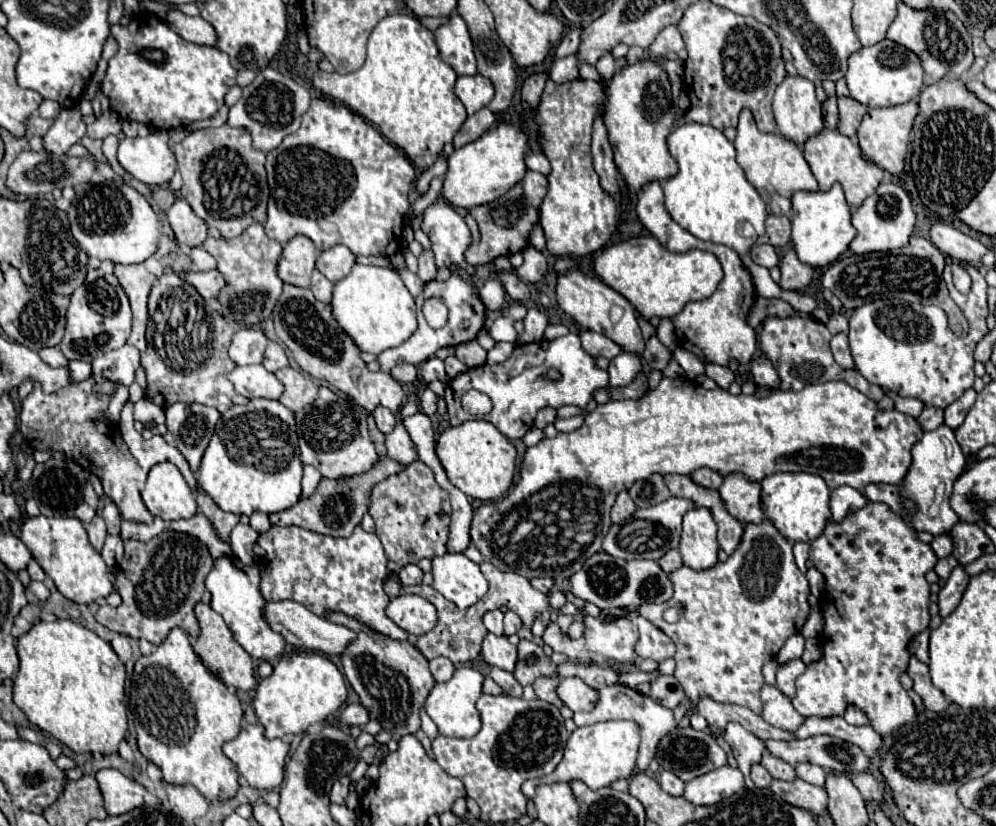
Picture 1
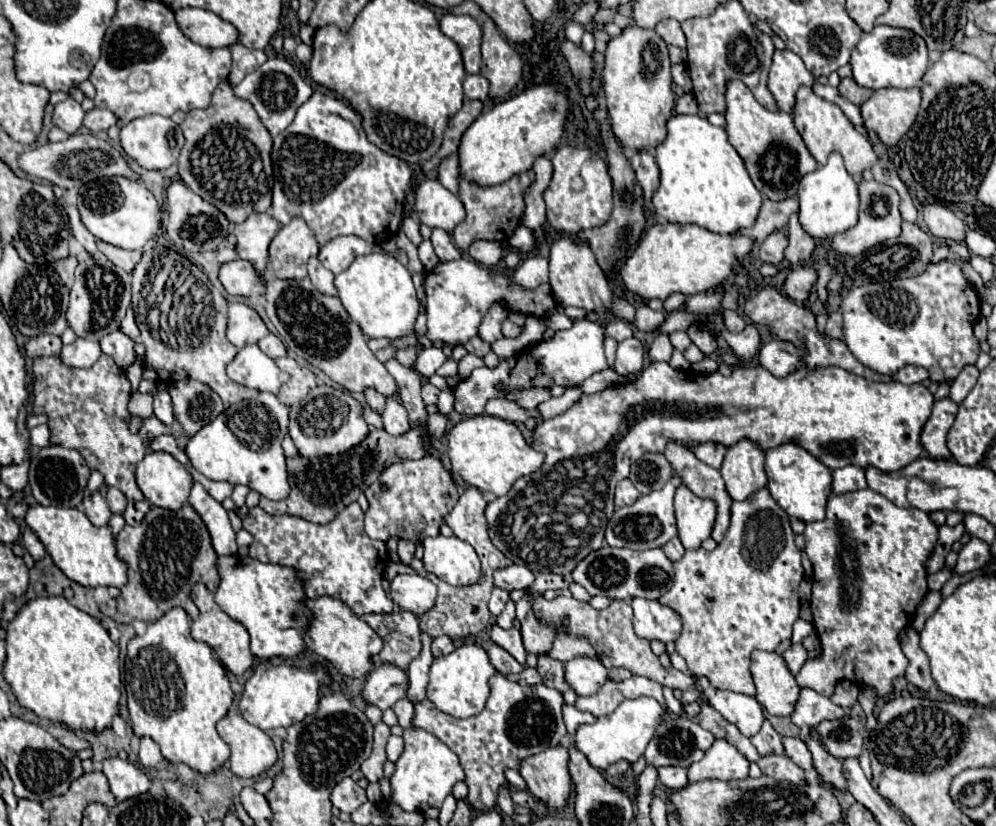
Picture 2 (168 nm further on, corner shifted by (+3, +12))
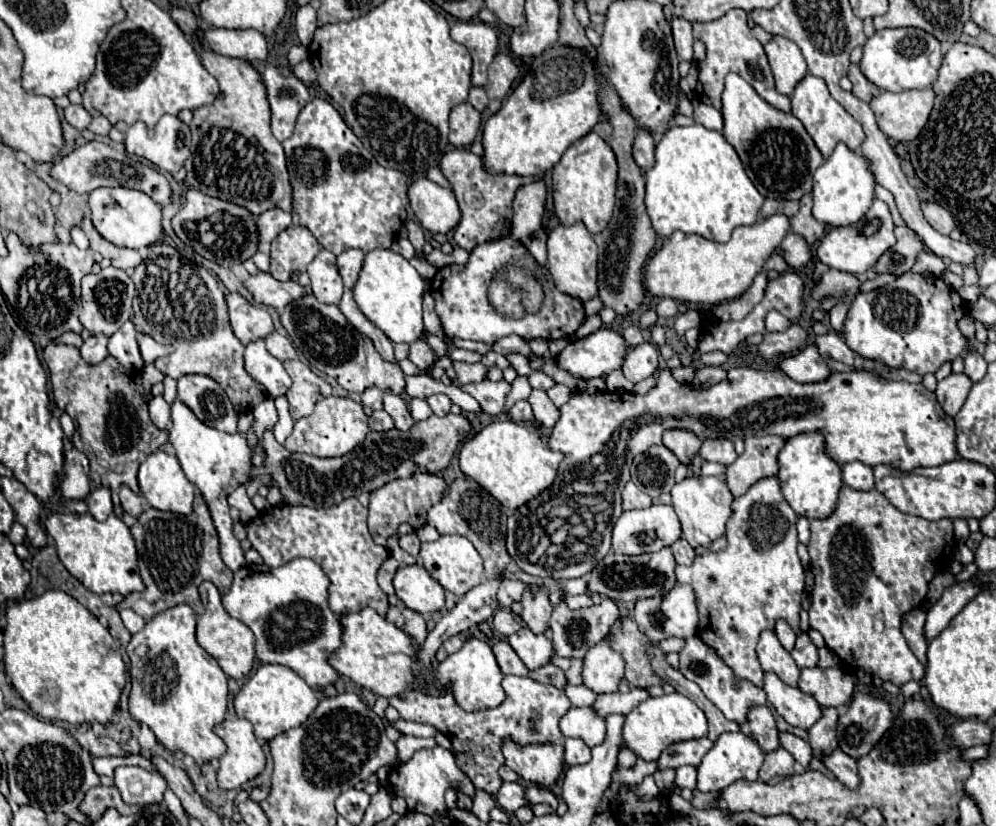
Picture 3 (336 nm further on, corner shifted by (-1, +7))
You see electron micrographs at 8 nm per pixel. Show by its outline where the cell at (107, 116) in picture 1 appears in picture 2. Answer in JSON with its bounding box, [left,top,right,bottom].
[85,109,117,133]

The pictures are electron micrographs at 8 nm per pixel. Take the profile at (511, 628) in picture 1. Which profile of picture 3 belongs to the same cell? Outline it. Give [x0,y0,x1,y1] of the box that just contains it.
[493,608,521,636]

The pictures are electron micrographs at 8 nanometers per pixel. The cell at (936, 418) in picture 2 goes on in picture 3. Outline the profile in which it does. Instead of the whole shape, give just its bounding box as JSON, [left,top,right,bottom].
[935,372,973,416]

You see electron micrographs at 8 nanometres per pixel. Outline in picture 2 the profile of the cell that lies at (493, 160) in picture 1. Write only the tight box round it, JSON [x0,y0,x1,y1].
[457,73,569,187]

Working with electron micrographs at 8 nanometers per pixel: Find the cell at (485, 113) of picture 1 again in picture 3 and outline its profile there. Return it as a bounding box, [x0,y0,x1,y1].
[449,102,481,148]

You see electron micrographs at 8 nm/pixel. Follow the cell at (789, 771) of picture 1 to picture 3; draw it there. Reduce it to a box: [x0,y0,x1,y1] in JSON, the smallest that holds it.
[741,706,779,752]

